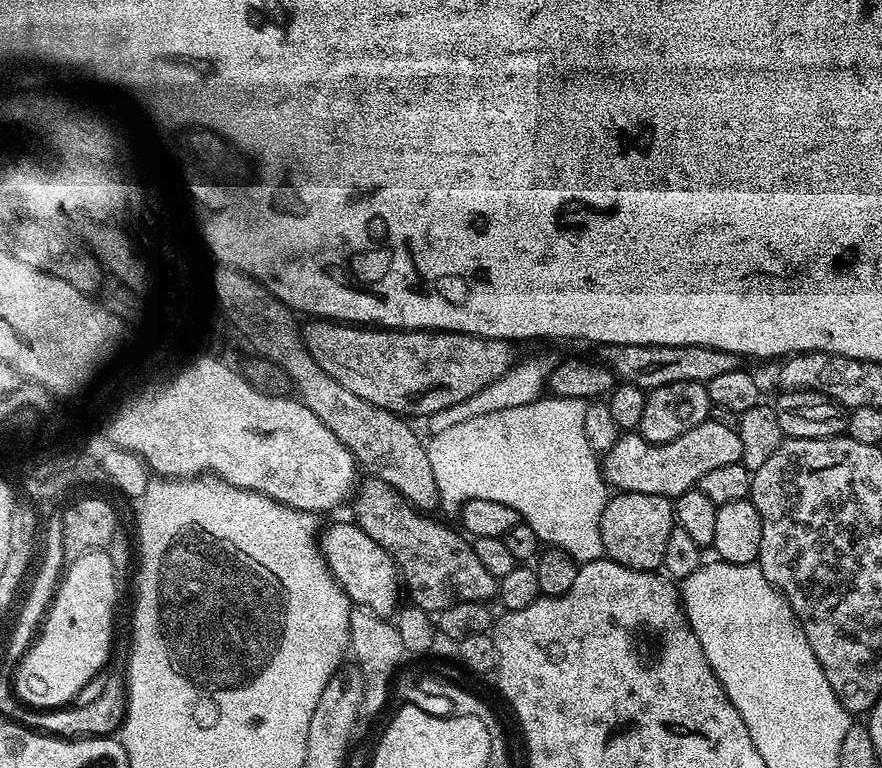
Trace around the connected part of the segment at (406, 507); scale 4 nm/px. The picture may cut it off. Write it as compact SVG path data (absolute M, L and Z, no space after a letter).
M368 478L365 481L365 484L363 481L359 485L358 495L355 497L357 500L354 522L359 528L366 530L366 534L370 534L370 538L374 538L378 546L382 546L391 554L392 560L401 572L407 595L409 592L412 598L411 603L415 607L429 614L438 614L447 606L457 605L458 602L488 602L491 601L491 597L493 599L497 595L497 577L490 574L486 566L482 565L473 543L463 533L458 530L457 533L454 529L432 519L434 517L431 515L417 510L386 482L375 478Z

